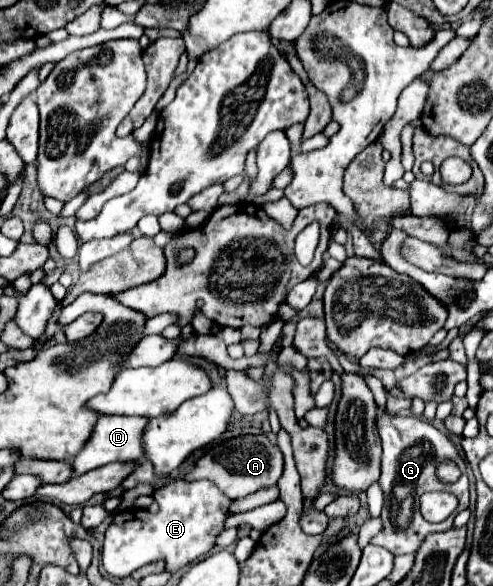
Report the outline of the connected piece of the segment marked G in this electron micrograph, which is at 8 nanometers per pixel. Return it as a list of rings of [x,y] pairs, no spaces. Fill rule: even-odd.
[[[376,409],[376,427],[382,439],[384,455],[382,455],[382,475],[380,475],[380,487],[384,491],[384,507],[382,507],[382,521],[384,529],[370,539],[372,545],[380,545],[388,549],[394,555],[404,555],[404,553],[414,553],[424,537],[434,531],[448,531],[452,527],[454,517],[468,509],[470,497],[468,497],[468,477],[466,477],[466,461],[460,455],[460,449],[450,441],[450,437],[436,429],[432,423],[418,419],[414,415],[390,415],[386,409]],[[440,459],[452,459],[458,463],[462,477],[460,481],[446,485],[438,481],[436,477],[436,463]],[[426,491],[448,491],[458,497],[460,505],[448,519],[442,523],[428,523],[420,515],[420,495]]]

